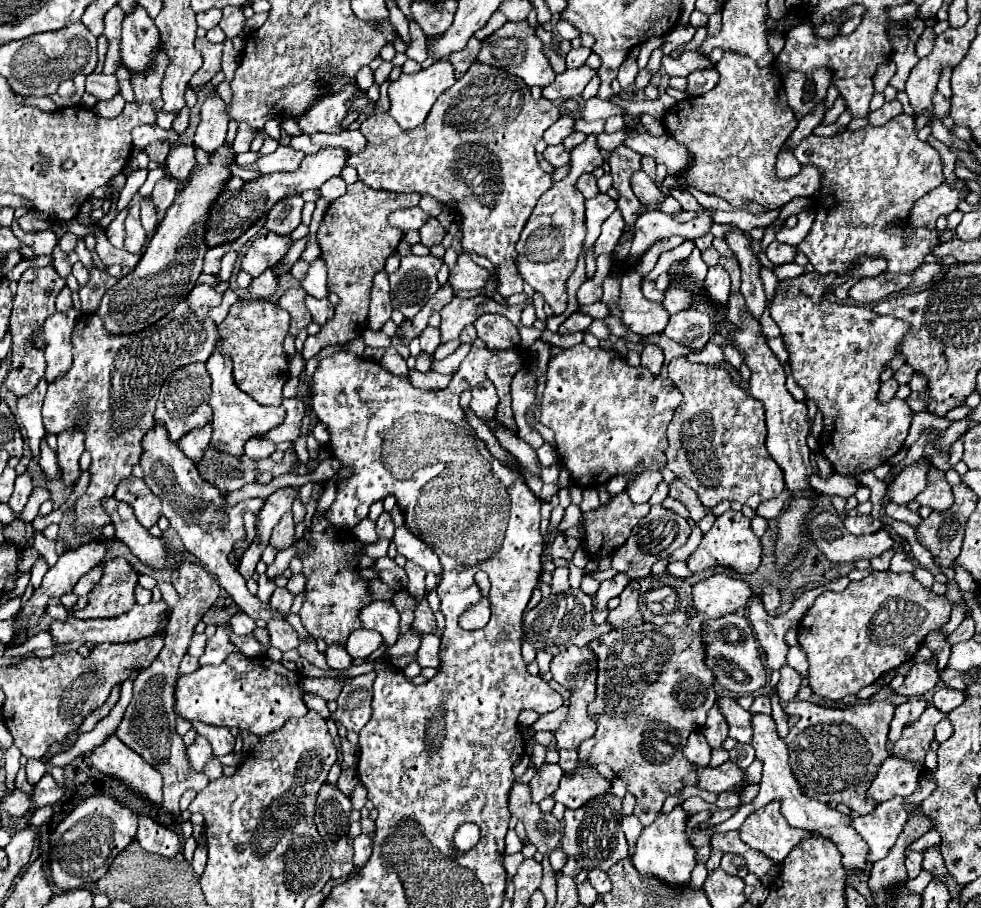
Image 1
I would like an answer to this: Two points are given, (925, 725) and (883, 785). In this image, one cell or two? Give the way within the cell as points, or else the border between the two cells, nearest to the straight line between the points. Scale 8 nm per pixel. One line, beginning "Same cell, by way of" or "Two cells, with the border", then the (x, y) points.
Two cells, with the border (891, 754), (895, 754), (896, 756), (899, 756), (900, 758), (905, 758), (906, 760), (913, 760), (917, 763), (924, 763)

